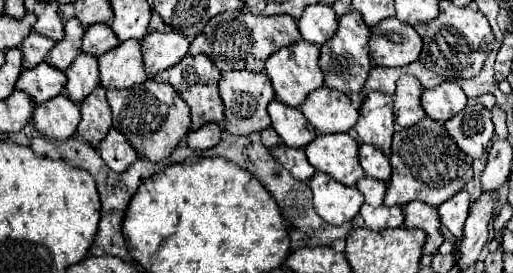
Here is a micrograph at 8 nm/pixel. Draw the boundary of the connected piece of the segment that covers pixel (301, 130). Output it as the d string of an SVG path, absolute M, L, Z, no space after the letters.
M272 100L268 104L268 114L272 118L272 128L278 132L286 146L304 148L316 138L316 130L304 118L300 108L290 108L278 100Z

